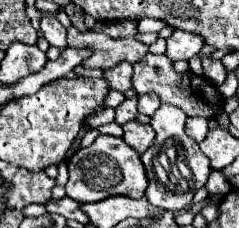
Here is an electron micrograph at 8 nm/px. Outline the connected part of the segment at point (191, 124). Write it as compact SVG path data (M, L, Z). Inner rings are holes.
M189 117L185 123L185 133L195 139L197 143L201 143L207 135L207 119L203 117Z

